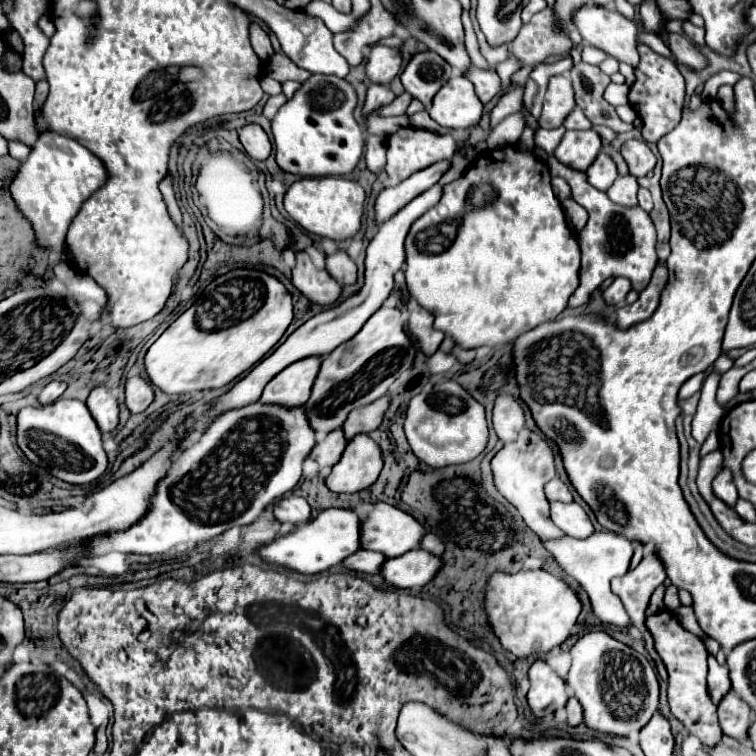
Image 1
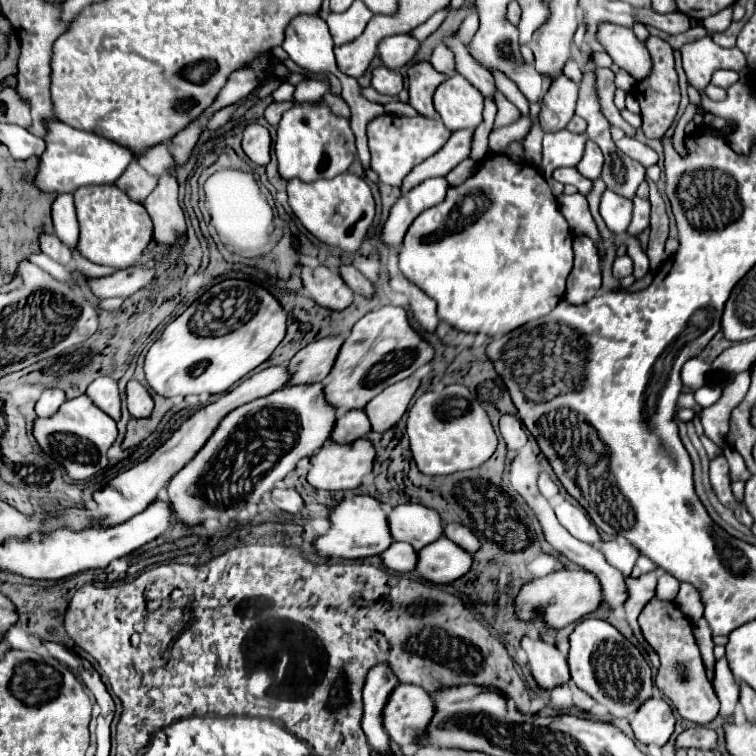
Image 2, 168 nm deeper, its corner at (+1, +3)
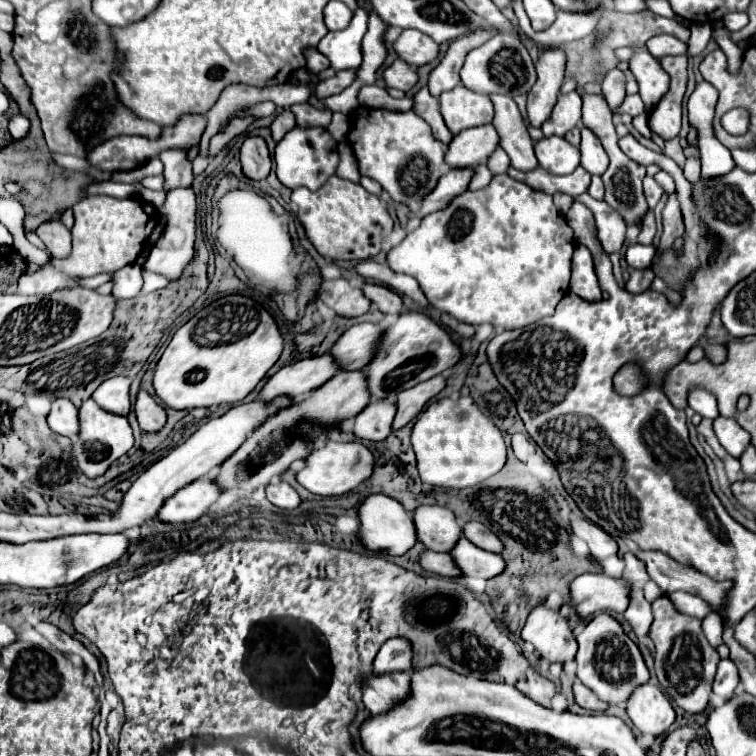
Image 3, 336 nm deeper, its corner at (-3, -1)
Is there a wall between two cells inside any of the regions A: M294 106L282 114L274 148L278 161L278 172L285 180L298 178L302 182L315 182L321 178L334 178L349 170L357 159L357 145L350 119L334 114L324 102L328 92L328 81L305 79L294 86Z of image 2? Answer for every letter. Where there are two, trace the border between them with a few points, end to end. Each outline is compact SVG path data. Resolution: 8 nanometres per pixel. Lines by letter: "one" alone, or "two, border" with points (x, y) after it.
A: two, border (323, 99), (319, 98), (294, 103)

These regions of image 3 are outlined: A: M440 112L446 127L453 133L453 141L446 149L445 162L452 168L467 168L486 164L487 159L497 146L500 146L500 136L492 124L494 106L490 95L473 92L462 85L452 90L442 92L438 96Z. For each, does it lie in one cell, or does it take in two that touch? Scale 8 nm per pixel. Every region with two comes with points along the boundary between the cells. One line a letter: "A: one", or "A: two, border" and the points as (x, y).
A: two, border (491, 123), (471, 126), (454, 135)

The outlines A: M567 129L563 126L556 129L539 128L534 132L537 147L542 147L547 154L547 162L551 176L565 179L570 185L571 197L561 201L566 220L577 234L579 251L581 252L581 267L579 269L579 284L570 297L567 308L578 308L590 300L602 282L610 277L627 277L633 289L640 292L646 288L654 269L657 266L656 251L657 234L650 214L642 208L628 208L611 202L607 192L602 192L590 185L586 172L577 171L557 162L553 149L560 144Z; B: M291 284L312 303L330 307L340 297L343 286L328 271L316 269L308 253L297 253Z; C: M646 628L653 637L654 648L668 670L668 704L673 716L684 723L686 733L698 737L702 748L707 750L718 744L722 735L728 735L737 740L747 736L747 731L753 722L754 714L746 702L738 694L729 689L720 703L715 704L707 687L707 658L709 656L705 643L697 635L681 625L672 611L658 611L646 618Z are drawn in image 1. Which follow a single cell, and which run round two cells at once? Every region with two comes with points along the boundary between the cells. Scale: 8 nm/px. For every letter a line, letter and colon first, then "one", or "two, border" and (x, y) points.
A: two, border (571, 197), (588, 215), (585, 224), (576, 233)
B: one
C: two, border (717, 704), (716, 713), (723, 734)

